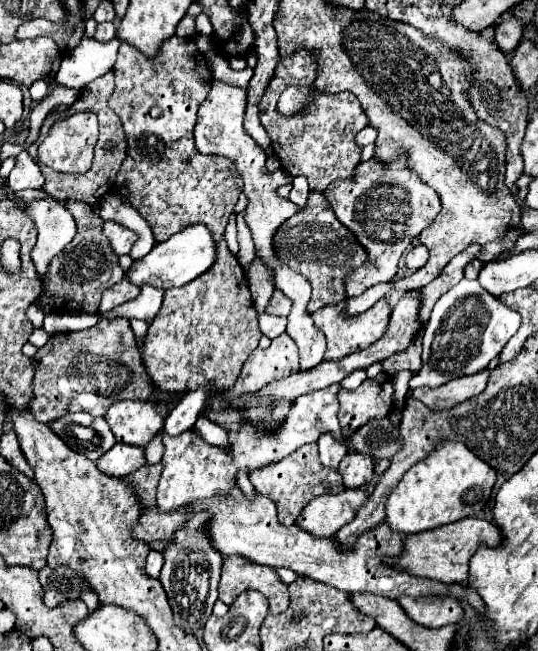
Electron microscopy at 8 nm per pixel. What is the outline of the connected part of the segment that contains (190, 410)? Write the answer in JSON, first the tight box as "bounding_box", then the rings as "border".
{"bounding_box":[165,385,211,435],"border":[[[211,385],[201,387],[197,391],[185,393],[185,399],[177,403],[177,407],[171,411],[171,415],[165,419],[165,433],[169,435],[181,435],[189,429],[193,429],[199,411],[203,409],[203,403],[207,399],[207,393],[211,393]]]}

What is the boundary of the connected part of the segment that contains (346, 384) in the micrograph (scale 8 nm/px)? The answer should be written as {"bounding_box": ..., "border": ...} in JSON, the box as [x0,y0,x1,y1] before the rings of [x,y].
{"bounding_box":[340,369,366,390],"border":[[[360,369],[348,375],[343,381],[341,381],[340,385],[344,389],[355,390],[366,378],[366,369]]]}

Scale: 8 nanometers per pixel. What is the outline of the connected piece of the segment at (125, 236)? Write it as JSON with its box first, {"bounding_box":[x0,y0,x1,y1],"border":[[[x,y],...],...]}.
{"bounding_box":[103,221,137,255],"border":[[[107,221],[103,225],[103,235],[109,239],[109,243],[117,255],[129,255],[133,243],[137,241],[137,233],[133,233],[131,229],[127,229],[115,221]]]}

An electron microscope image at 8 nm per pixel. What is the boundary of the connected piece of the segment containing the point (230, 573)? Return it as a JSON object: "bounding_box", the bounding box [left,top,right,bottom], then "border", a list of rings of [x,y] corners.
{"bounding_box":[219,557,289,615],"border":[[[243,557],[225,559],[219,581],[219,599],[225,605],[231,605],[237,595],[249,589],[257,589],[267,597],[271,615],[279,615],[289,607],[289,589],[273,567],[255,565]]]}

